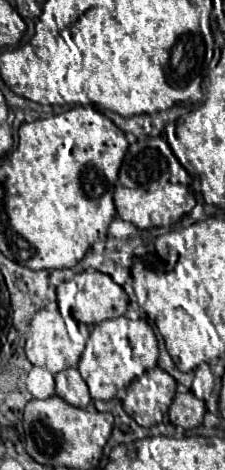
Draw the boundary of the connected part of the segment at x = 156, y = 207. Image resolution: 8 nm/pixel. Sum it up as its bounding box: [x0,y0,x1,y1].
[113,138,195,230]

